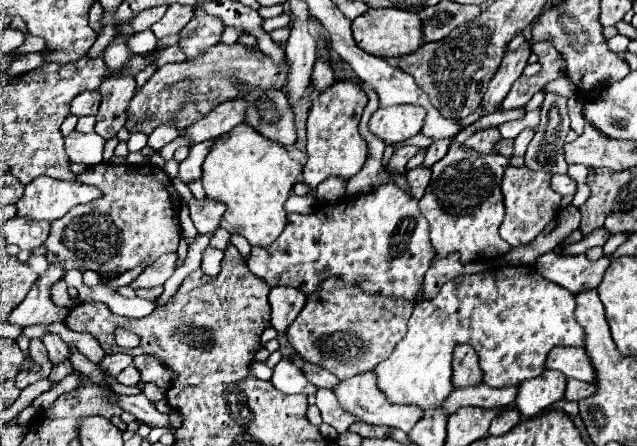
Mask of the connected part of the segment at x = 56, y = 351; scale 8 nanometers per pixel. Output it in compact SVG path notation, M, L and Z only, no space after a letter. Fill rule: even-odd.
M46 334L46 336L42 338L42 342L44 342L46 350L48 350L48 356L50 356L52 364L60 364L60 362L68 360L70 350L68 350L66 342L62 342L56 334Z

